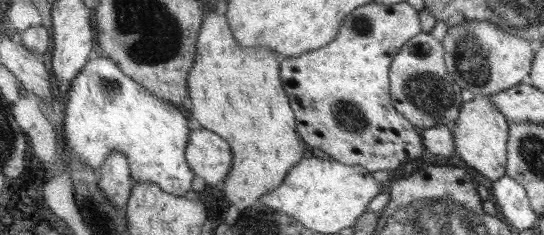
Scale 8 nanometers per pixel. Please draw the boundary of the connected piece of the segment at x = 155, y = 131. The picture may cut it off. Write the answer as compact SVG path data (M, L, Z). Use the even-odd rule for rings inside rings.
M106 55L92 58L74 79L70 94L65 102L65 114L58 122L64 131L64 149L74 154L78 160L99 171L100 167L116 152L124 154L130 166L130 178L134 185L149 182L160 190L172 195L186 195L191 190L194 174L188 166L185 149L192 124L178 106L174 106L142 87L136 80L130 79L120 69L115 60Z

